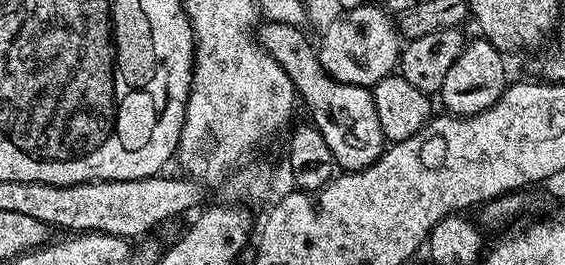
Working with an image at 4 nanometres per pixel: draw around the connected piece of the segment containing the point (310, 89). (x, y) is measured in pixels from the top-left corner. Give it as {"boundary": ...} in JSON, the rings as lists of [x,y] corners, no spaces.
{"boundary":[[[261,22],[258,27],[258,38],[265,45],[274,46],[278,65],[284,67],[285,73],[296,84],[296,94],[308,106],[311,122],[322,133],[330,153],[334,153],[337,168],[341,172],[361,171],[378,161],[383,153],[386,140],[382,125],[378,125],[378,109],[374,109],[374,97],[371,90],[358,85],[339,83],[322,69],[317,48],[303,35],[303,30],[285,23]]]}

